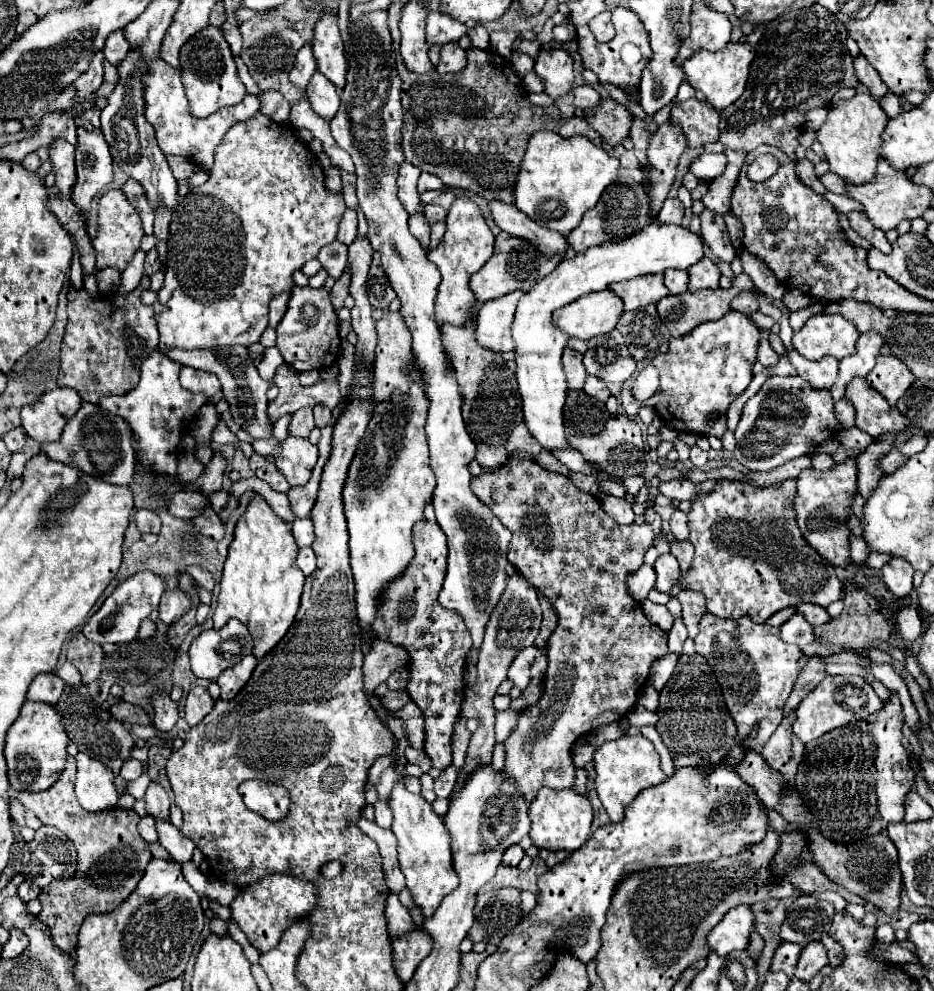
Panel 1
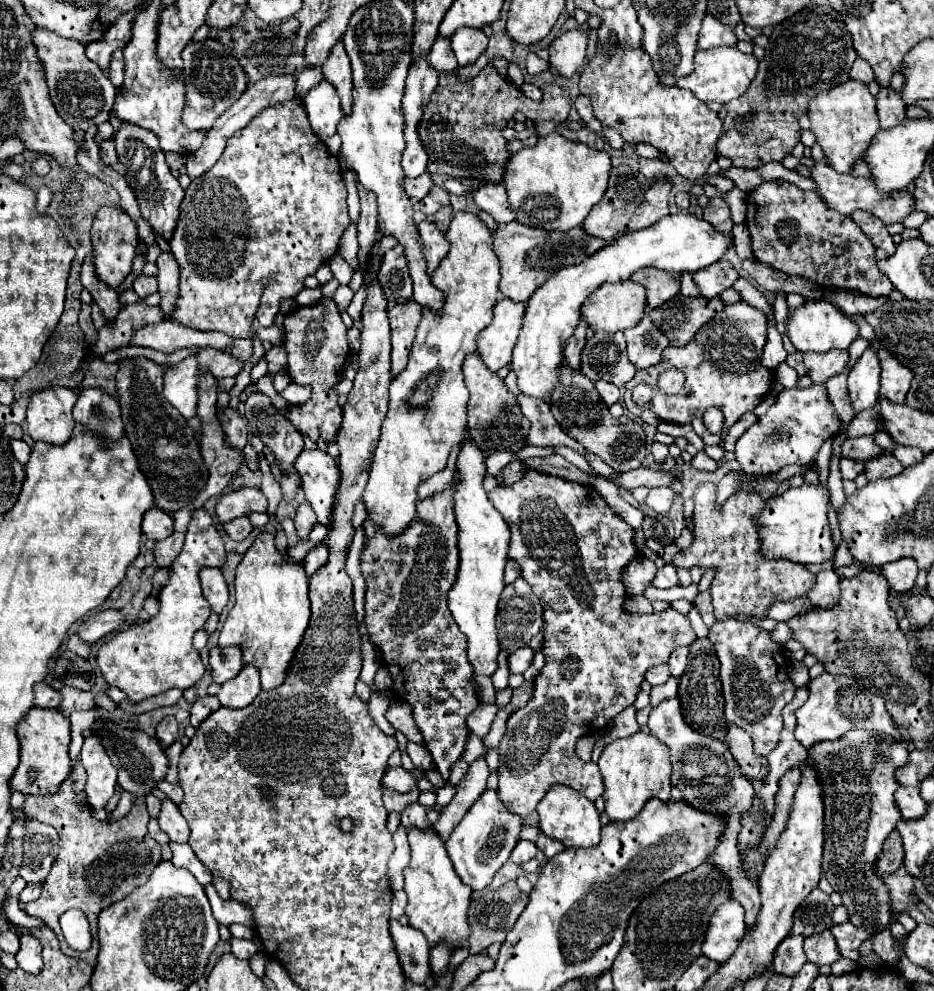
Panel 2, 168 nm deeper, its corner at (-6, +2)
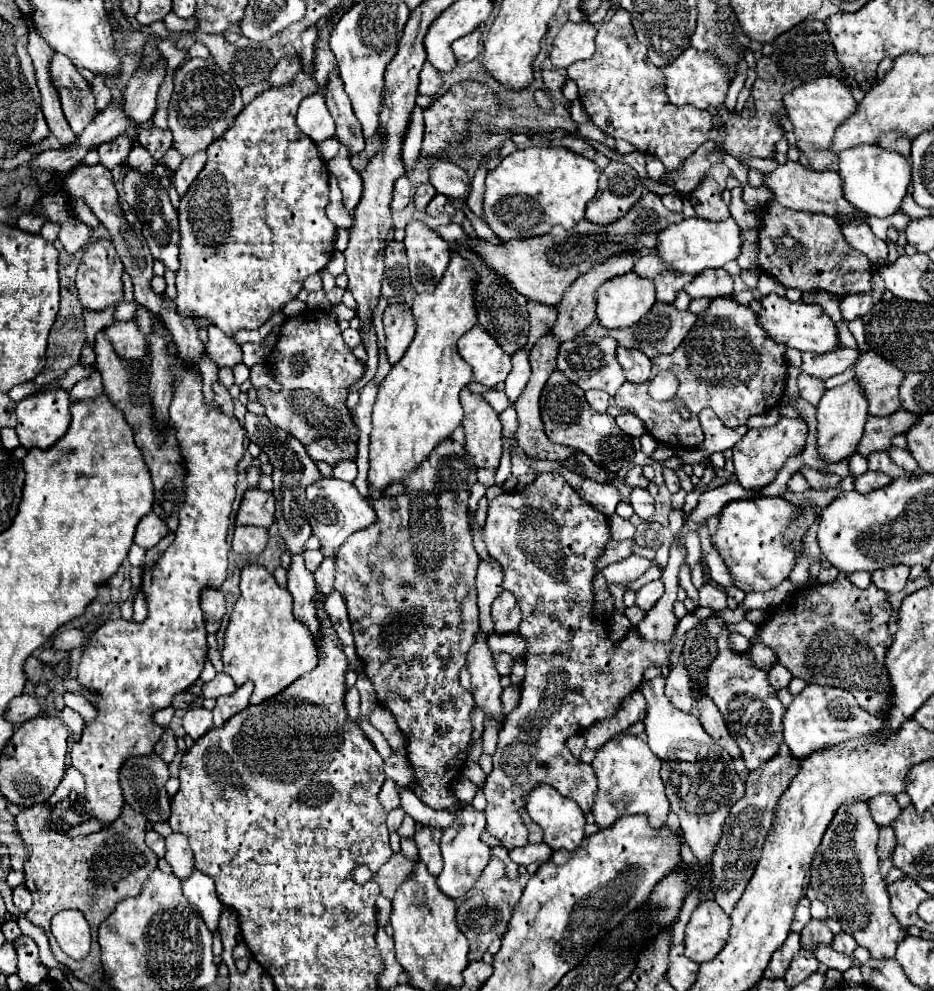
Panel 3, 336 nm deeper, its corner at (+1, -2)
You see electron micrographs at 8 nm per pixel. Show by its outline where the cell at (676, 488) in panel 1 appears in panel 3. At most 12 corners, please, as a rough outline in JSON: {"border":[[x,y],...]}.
{"border":[[635,487],[629,503],[641,519],[653,515],[653,497]]}

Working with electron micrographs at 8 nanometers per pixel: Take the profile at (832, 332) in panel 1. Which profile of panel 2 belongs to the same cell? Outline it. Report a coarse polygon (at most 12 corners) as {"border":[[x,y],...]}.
{"border":[[828,301],[788,317],[800,353],[844,351],[860,327]]}

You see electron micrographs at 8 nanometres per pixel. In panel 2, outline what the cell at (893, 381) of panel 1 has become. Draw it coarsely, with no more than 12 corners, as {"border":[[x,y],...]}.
{"border":[[884,349],[880,395],[904,403],[914,373]]}

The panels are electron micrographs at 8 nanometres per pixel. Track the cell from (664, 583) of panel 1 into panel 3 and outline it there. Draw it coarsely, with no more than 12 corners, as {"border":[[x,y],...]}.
{"border":[[651,581],[637,591],[635,607],[643,613],[661,599],[663,581]]}

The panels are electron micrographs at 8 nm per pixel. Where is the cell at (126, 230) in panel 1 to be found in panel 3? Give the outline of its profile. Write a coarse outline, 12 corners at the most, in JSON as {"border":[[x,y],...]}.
{"border":[[105,239],[91,243],[77,269],[81,305],[123,303],[123,265]]}

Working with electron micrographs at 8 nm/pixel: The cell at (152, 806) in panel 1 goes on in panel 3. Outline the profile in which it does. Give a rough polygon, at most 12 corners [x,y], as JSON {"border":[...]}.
{"border":[[181,833],[167,837],[167,863],[185,881],[195,871],[193,851]]}

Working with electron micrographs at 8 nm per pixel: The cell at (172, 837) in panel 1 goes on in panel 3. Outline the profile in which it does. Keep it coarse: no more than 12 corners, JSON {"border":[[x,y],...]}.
{"border":[[199,871],[181,883],[207,929],[219,929],[223,905],[213,879]]}

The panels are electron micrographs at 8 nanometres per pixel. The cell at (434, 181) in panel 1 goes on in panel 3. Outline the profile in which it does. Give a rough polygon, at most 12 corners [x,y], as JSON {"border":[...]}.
{"border":[[403,175],[395,181],[391,209],[411,203],[411,183]]}

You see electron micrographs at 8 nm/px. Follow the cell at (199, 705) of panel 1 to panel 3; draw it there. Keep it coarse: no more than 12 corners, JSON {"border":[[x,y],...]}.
{"border":[[191,707],[183,727],[191,739],[203,737],[213,727],[205,707]]}

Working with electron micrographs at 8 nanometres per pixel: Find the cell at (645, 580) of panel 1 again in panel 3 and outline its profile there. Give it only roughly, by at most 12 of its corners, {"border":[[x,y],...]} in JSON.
{"border":[[631,555],[605,567],[607,583],[639,579],[651,565],[645,557]]}

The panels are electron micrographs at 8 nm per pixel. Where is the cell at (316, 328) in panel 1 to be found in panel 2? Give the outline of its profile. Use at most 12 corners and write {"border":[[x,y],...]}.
{"border":[[330,297],[284,319],[288,373],[312,399],[286,417],[326,443],[342,423],[332,387],[348,357]]}

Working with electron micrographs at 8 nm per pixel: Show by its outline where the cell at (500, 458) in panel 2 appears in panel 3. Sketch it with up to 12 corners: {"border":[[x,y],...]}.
{"border":[[480,482],[471,487],[468,510],[475,514],[486,488]]}

